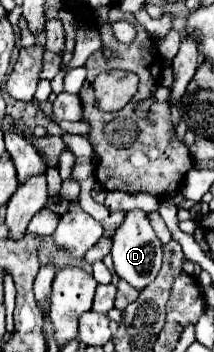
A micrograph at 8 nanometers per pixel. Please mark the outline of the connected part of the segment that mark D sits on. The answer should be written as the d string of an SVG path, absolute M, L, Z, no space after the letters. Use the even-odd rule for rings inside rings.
M129 210L125 212L125 220L121 222L121 226L115 230L113 234L113 264L115 264L115 272L119 278L127 280L133 288L143 290L149 282L155 280L159 268L161 268L161 256L163 256L163 248L159 238L155 236L151 222L147 218L145 212L141 210Z

